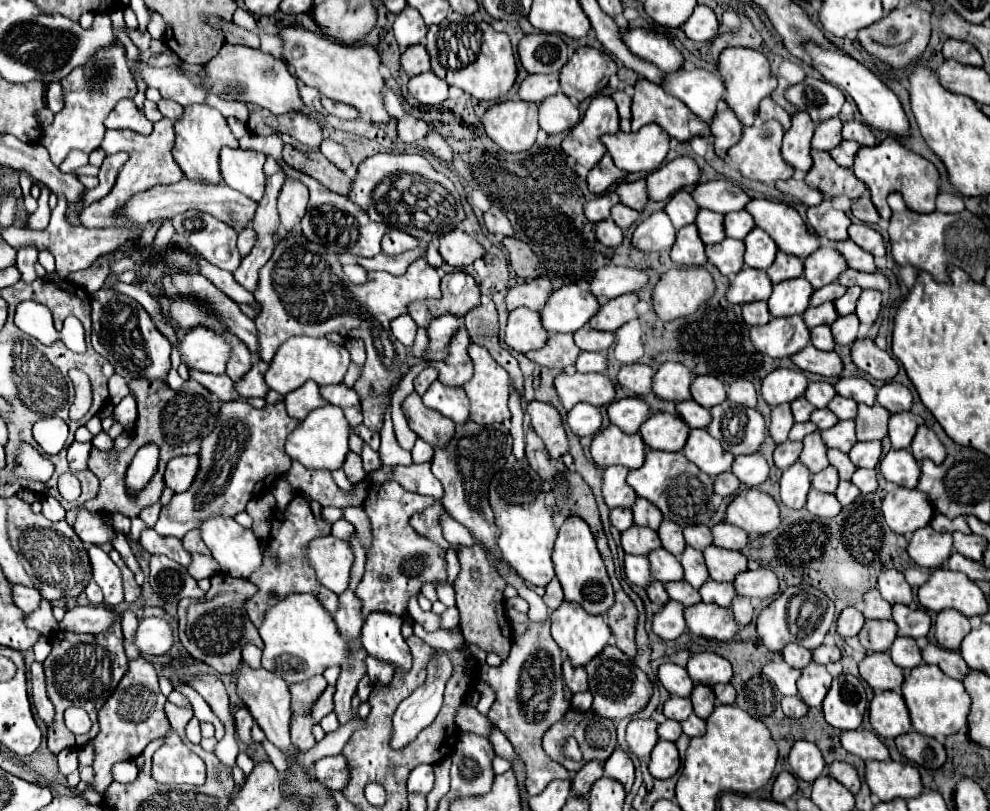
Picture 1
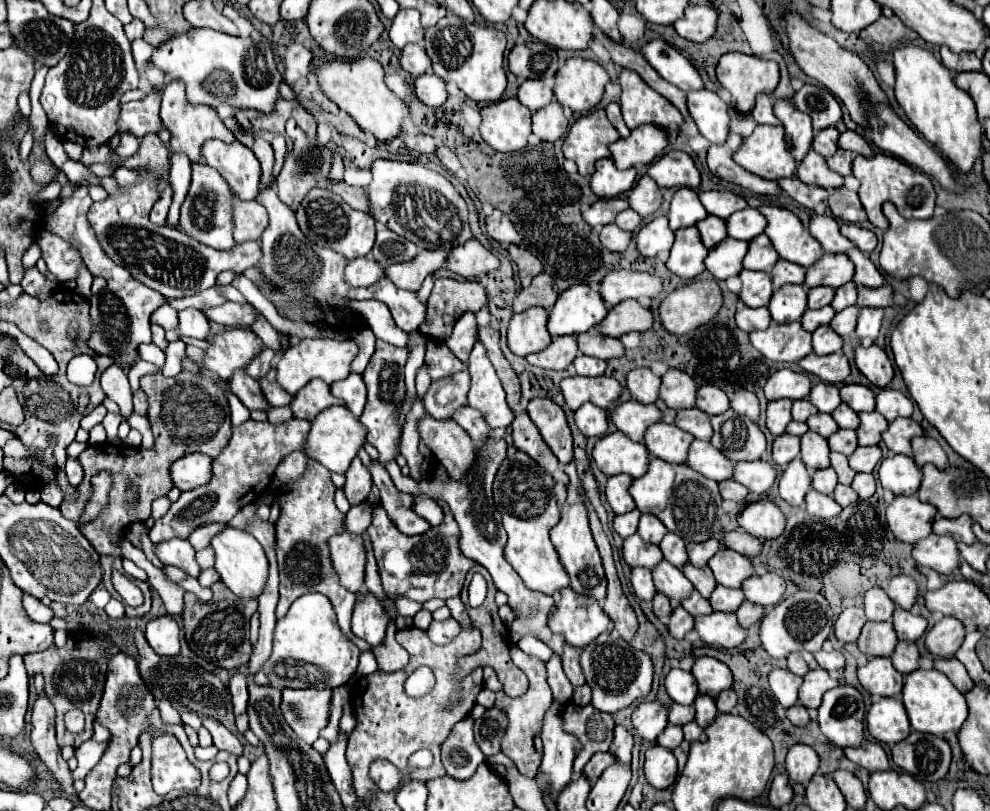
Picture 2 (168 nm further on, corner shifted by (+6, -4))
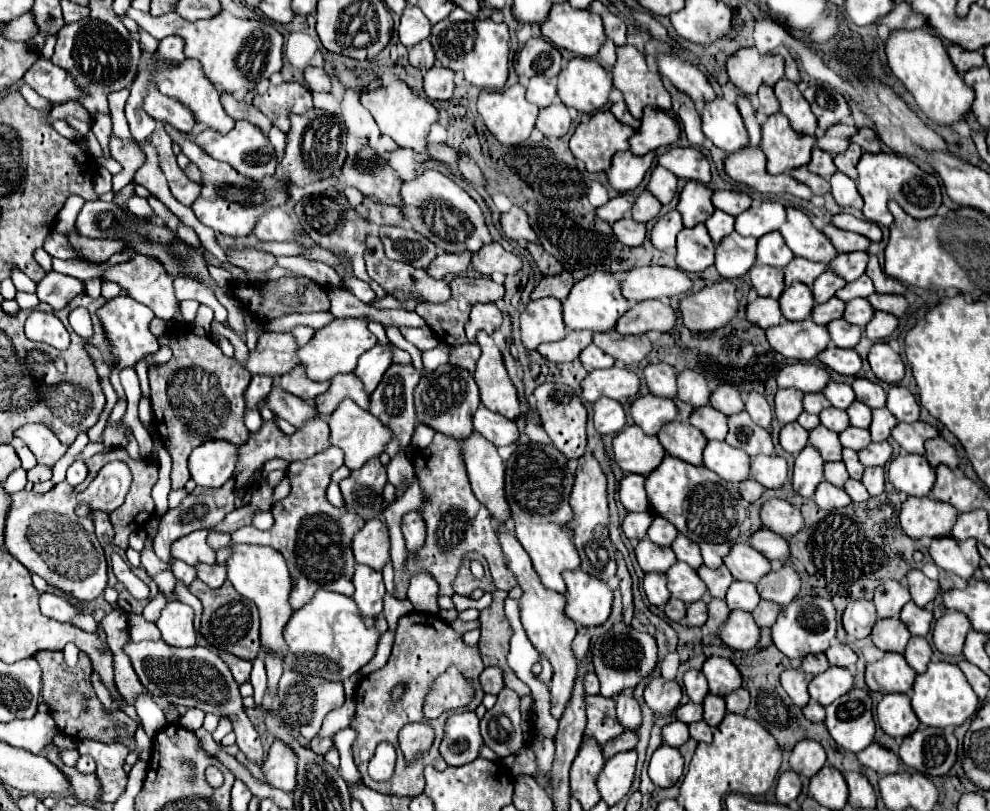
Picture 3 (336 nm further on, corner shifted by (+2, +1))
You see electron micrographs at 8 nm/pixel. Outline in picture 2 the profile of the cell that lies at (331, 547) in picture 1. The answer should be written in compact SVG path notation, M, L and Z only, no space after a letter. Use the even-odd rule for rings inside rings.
M343 532L333 536L329 540L329 546L331 546L331 560L339 574L341 586L349 588L351 592L359 592L365 582L365 562L367 562L363 536Z

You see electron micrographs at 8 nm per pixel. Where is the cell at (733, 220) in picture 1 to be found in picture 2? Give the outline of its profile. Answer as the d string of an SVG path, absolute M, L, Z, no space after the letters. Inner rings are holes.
M745 208L727 218L727 232L735 240L749 242L751 238L763 234L767 226L765 216L757 208Z

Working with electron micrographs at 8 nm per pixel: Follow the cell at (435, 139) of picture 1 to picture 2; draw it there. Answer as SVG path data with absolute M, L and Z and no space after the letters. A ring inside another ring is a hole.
M441 144L441 146L437 148L437 152L435 152L435 154L437 154L437 158L441 160L441 164L443 164L451 174L457 174L457 172L461 170L461 162L457 160L457 156L455 156L447 146L443 146L443 144Z

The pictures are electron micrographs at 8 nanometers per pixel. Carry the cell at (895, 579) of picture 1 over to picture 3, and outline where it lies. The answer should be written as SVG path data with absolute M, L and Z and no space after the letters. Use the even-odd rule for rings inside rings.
M909 571L905 575L907 579L907 587L911 593L911 601L917 607L925 607L929 601L935 599L935 595L939 593L939 583L927 579L921 571Z

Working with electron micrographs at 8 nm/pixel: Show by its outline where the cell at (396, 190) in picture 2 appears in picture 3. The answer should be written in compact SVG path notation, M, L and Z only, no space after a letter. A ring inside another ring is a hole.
M425 169L411 181L401 183L401 201L403 201L403 215L411 223L411 227L421 233L423 237L431 239L443 251L477 251L481 245L491 243L491 235L485 225L485 217L479 205L449 177L439 171Z

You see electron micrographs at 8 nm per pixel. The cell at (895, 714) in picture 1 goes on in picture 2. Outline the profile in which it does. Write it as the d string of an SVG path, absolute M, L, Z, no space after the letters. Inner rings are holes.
M881 698L867 714L869 734L883 744L897 744L911 734L905 706L897 698Z

